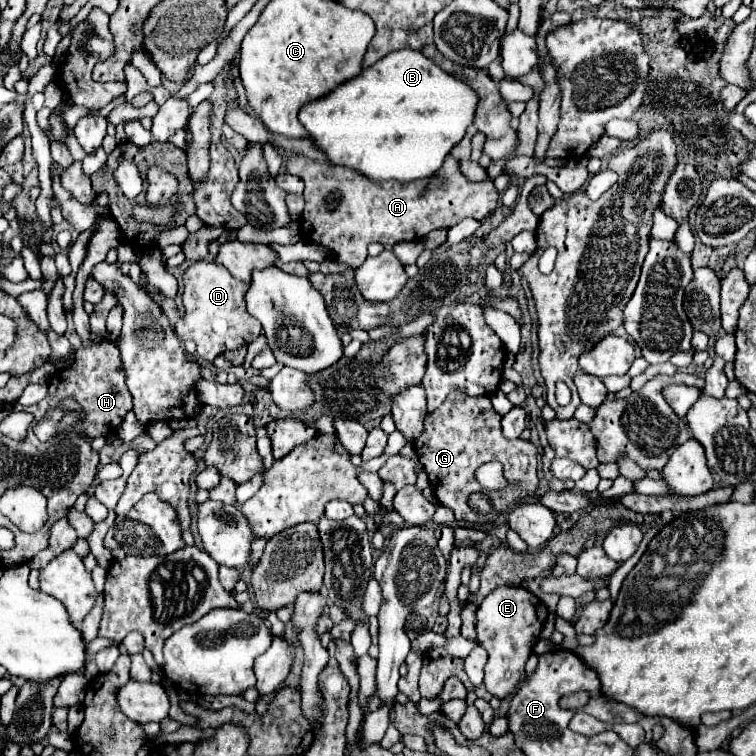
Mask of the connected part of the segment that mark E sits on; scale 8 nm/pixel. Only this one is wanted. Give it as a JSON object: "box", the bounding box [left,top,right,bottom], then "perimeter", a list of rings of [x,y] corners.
{"box":[476,587,546,699],"perimeter":[[[496,587],[490,595],[484,597],[476,611],[476,631],[478,643],[488,651],[484,687],[492,697],[506,699],[516,693],[524,679],[524,665],[532,653],[546,617],[546,605],[542,605],[536,595],[522,587]]]}

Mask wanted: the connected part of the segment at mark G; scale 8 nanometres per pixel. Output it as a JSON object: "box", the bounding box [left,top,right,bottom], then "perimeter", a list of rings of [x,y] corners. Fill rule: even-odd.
{"box":[414,389,538,527],"perimeter":[[[454,389],[446,401],[434,411],[426,415],[424,433],[414,445],[424,471],[428,473],[430,487],[436,499],[450,507],[460,525],[480,527],[486,523],[494,523],[502,513],[508,513],[514,505],[524,499],[536,499],[538,491],[538,449],[532,441],[524,439],[506,439],[502,437],[501,416],[492,409],[488,397],[470,397],[462,389]],[[488,461],[500,461],[504,465],[504,477],[510,483],[518,483],[518,489],[504,491],[486,491],[494,503],[494,511],[490,515],[476,515],[468,507],[468,495],[474,491],[482,491],[482,485],[476,479],[476,469]]]}

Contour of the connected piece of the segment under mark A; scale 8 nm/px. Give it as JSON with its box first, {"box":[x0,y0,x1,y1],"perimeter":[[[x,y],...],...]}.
{"box":[286,155,498,271],"perimeter":[[[292,155],[286,161],[286,171],[292,175],[298,175],[304,181],[304,213],[302,213],[302,239],[316,243],[324,249],[328,249],[332,253],[332,259],[336,263],[344,263],[348,265],[350,271],[354,271],[356,267],[360,267],[366,259],[366,247],[372,241],[378,241],[382,245],[396,245],[402,241],[420,241],[424,239],[430,231],[444,227],[450,229],[454,225],[458,225],[462,219],[472,217],[482,221],[484,217],[492,215],[496,209],[496,201],[498,201],[498,189],[494,187],[492,179],[484,179],[480,183],[468,183],[462,175],[460,175],[460,164],[454,157],[448,157],[444,161],[444,165],[440,171],[431,178],[442,178],[446,181],[444,187],[430,191],[428,183],[433,179],[422,179],[412,181],[412,183],[400,183],[400,181],[366,181],[366,177],[362,177],[362,173],[354,173],[354,169],[342,169],[340,165],[324,165],[324,163],[316,163],[306,159],[304,155]]]}

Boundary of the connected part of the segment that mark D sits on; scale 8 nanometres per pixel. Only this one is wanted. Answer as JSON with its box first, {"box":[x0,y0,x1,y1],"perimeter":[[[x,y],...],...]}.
{"box":[174,261,262,361],"perimeter":[[[214,261],[192,263],[184,273],[182,301],[186,313],[174,325],[176,335],[182,341],[194,341],[198,347],[196,353],[206,361],[214,361],[214,357],[222,355],[224,351],[246,347],[262,331],[262,325],[258,325],[258,321],[254,321],[254,317],[246,313],[244,295],[248,287],[248,283],[234,279],[226,267]]]}

